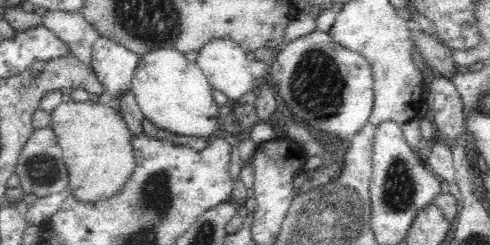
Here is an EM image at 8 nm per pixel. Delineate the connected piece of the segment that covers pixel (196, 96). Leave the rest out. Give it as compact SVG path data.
M160 48L141 55L130 90L135 95L144 117L152 121L156 127L168 130L175 135L206 138L208 135L214 134L216 125L218 125L218 110L220 108L213 101L211 89L208 78L197 62L189 61L185 53L180 50Z

